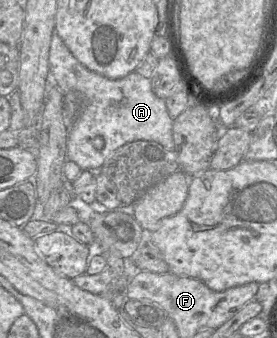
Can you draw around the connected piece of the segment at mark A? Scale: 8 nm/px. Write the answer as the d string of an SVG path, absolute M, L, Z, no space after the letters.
M54 31L49 50L49 70L53 83L62 91L79 91L85 96L85 108L79 117L77 124L81 123L81 130L89 129L95 132L95 140L101 137L104 141L102 155L106 155L106 160L121 146L138 140L155 141L161 144L168 151L174 151L173 120L168 112L165 100L159 98L153 91L151 80L143 77L137 71L129 73L121 79L110 79L97 72L91 71L68 49L62 38Z

